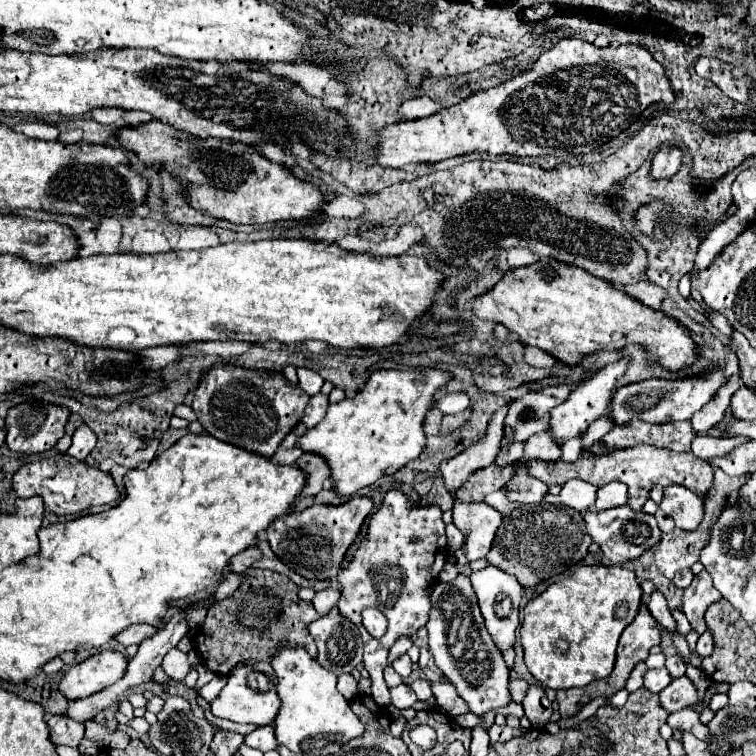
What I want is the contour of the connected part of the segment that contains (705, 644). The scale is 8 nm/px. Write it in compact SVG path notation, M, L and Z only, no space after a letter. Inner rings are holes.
M705 631L705 633L699 637L699 641L697 641L695 653L697 653L699 657L707 657L707 655L711 655L711 651L713 651L713 637L711 637L709 631Z

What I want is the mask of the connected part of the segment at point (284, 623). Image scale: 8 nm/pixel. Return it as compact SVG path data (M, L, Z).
M247 569L245 583L227 599L215 603L197 637L195 637L195 649L205 659L203 663L215 673L215 675L229 675L229 671L245 659L259 659L269 661L281 647L303 647L309 651L309 655L317 657L315 641L309 633L309 623L319 617L315 607L307 601L297 599L293 593L295 585L291 579L269 571L269 569Z

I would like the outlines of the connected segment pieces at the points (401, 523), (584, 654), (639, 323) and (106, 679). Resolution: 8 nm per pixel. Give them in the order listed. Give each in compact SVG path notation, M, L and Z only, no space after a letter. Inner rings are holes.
M389 489L383 497L381 507L371 515L367 533L359 543L351 563L337 575L337 583L341 589L337 607L361 631L365 643L363 663L373 681L371 697L377 705L389 705L389 687L383 679L389 649L399 637L415 635L417 629L427 623L427 613L431 605L429 593L433 585L439 581L437 577L445 563L447 537L441 507L435 503L413 503L401 489ZM367 607L379 609L389 621L389 629L381 639L371 637L367 629L361 625L361 611Z
M581 565L575 572L553 585L539 597L531 599L523 609L521 645L525 651L525 665L531 675L551 689L585 687L593 679L605 679L615 667L615 649L621 631L635 619L641 605L641 587L631 569L623 565Z
M539 257L531 265L509 269L493 289L473 299L473 313L479 319L505 325L509 331L517 333L517 337L525 345L539 347L567 365L569 363L575 365L581 361L583 355L595 353L599 349L619 349L629 343L641 343L651 353L653 361L659 361L665 369L671 369L671 371L679 371L685 365L691 365L695 359L693 339L689 337L689 333L685 333L685 329L673 317L665 315L663 311L655 311L643 305L641 301L633 299L625 291L611 287L607 281L579 269L577 265L561 263L551 257Z
M119 651L95 653L87 661L69 667L59 689L67 699L87 697L89 693L97 693L119 681L125 675L127 665L125 655Z

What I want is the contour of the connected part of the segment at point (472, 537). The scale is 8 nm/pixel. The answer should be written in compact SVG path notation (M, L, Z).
M455 503L453 523L465 535L465 557L477 561L489 553L501 525L501 513L487 503Z

